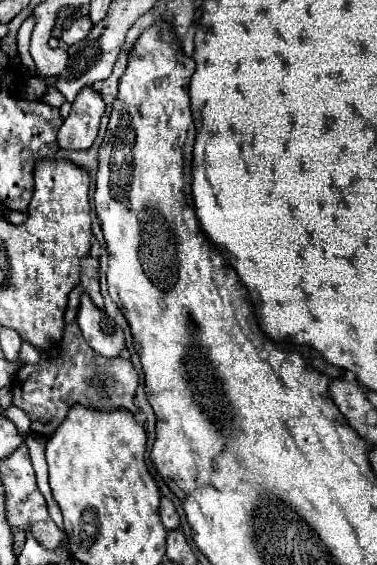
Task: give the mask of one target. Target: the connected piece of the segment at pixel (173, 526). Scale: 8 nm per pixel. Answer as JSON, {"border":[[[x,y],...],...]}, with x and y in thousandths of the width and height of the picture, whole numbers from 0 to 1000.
{"border":[[[427,881],[427,924],[443,938],[469,938],[475,935],[475,913],[469,913],[469,903],[459,896],[459,888],[448,881]]]}

